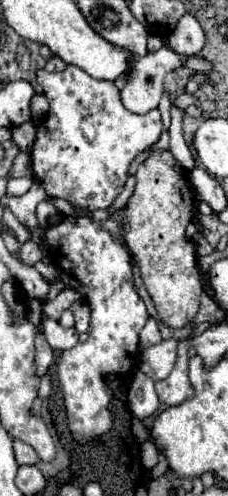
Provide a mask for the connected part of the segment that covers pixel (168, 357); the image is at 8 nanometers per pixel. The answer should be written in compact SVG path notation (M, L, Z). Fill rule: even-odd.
M169 338L155 346L149 346L141 352L139 368L143 374L147 374L151 380L163 380L173 370L177 358L177 340Z

